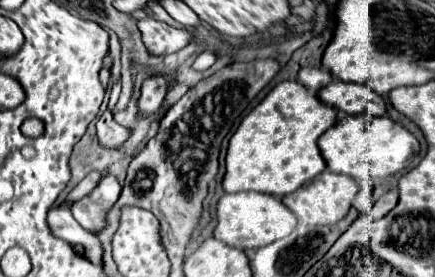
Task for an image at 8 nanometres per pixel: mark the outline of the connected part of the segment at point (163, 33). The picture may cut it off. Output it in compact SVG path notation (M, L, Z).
M140 20L137 27L142 41L153 56L173 54L191 42L191 32L185 28L173 28L157 20Z

